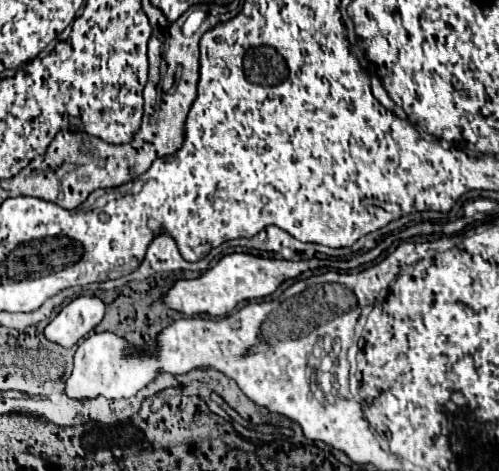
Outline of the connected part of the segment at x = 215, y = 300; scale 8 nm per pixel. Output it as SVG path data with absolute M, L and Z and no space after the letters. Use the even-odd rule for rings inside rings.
M230 253L224 255L214 267L204 271L196 279L178 279L174 285L162 295L162 303L168 309L180 311L188 317L208 315L208 317L224 317L228 315L240 301L250 301L258 297L272 295L282 281L294 279L304 271L314 269L314 259L288 261L274 257L260 257L254 253Z

